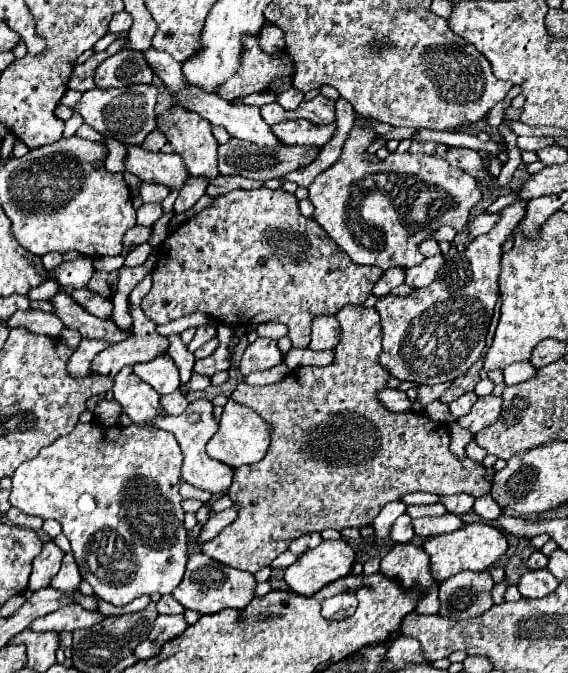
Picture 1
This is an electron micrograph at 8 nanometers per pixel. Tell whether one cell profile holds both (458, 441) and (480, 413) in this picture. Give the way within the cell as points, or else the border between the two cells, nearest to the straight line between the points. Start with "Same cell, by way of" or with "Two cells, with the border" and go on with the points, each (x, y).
Two cells, with the border (457, 421), (460, 427), (468, 429), (468, 431), (471, 431), (472, 435), (475, 436)

